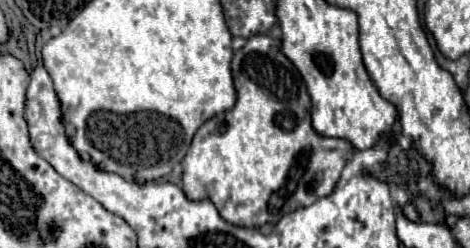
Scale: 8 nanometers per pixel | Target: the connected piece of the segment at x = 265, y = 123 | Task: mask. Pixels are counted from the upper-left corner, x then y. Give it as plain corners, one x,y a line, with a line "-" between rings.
251,36
247,44
233,54
233,82
237,102
225,114
207,120
193,136
191,148
183,158
183,190
189,200
209,198
221,218
233,226
259,228
263,224
277,224
285,214
311,206
319,198
333,192
343,166
353,156
353,148
345,140
325,140
311,126
311,100
305,82
293,62
279,50
281,40
271,36

